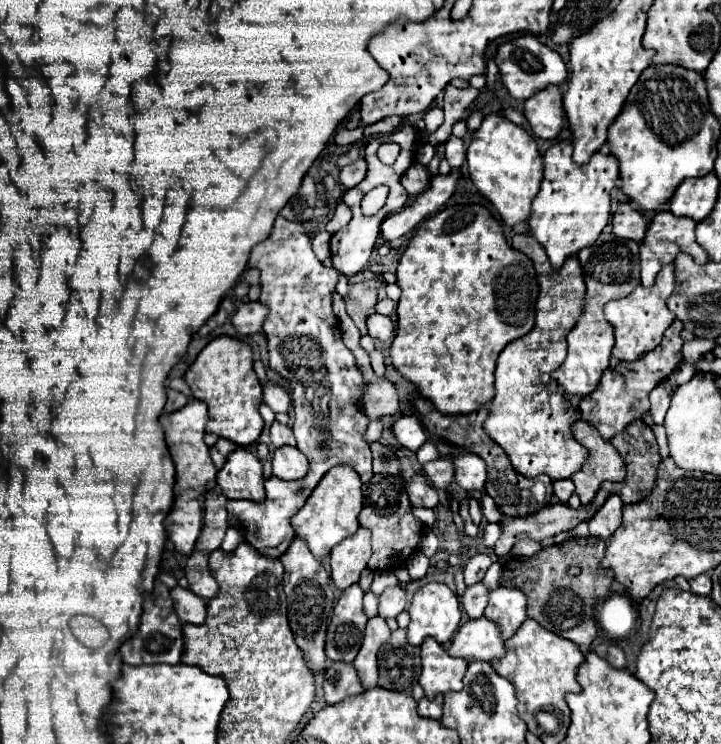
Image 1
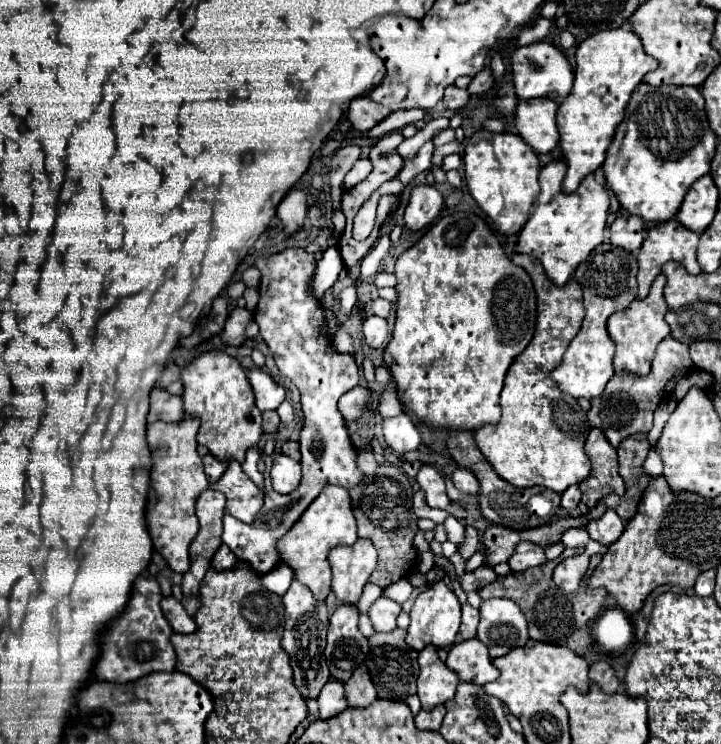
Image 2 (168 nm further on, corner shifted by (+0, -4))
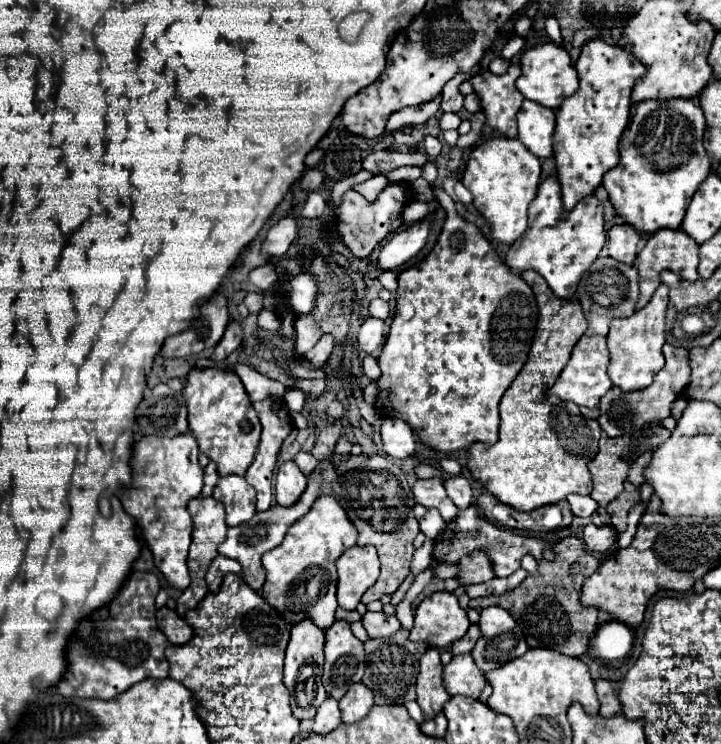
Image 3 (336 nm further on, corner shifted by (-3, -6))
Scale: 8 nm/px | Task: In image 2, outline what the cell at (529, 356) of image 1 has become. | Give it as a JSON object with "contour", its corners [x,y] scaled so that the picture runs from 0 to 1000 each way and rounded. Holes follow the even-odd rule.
{"contour":[[[713,340],[707,348],[716,356],[724,356],[741,378],[746,399],[743,448],[732,466],[710,485],[702,501],[699,523],[693,528],[696,563],[688,571],[666,574],[660,579],[660,598],[685,625],[688,636],[705,649],[716,655],[752,652],[779,663],[791,652],[818,638],[818,617],[810,609],[810,593],[818,579],[813,552],[807,552],[799,539],[777,539],[782,528],[774,520],[766,520],[768,512],[763,509],[763,499],[777,491],[779,477],[807,437],[807,388],[796,375],[779,386],[768,383],[760,375],[752,353],[741,345]]]}

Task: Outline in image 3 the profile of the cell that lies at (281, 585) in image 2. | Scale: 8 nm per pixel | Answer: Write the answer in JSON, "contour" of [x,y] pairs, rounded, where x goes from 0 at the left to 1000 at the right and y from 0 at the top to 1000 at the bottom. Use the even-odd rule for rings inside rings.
{"contour":[[[301,746],[295,751],[295,757],[290,759],[287,770],[284,770],[284,781],[287,781],[287,789],[290,789],[293,797],[301,797],[304,794],[307,778],[315,770],[334,770],[334,759],[329,754],[323,754],[323,751],[312,751],[312,749]]]}

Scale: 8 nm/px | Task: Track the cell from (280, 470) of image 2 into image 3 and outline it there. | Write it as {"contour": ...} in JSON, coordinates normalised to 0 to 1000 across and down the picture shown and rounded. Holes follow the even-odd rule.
{"contour":[[[398,620],[384,633],[381,647],[381,671],[390,681],[404,681],[423,660],[426,641],[415,633],[415,628],[406,620]]]}

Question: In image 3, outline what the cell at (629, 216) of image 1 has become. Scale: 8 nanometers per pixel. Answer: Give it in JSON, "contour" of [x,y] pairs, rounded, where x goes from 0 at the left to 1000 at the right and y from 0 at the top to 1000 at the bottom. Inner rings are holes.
{"contour":[[[867,300],[847,305],[842,335],[850,348],[878,356],[883,345],[883,329],[886,329],[886,313],[875,302]]]}

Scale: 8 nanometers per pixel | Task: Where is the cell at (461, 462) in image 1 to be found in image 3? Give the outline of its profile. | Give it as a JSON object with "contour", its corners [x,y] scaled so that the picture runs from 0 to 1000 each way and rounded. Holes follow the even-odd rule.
{"contour":[[[634,638],[634,641],[623,641],[623,644],[617,644],[617,657],[620,657],[623,671],[626,671],[637,684],[645,684],[645,681],[653,679],[656,660],[653,660],[650,647],[648,647],[642,638]]]}

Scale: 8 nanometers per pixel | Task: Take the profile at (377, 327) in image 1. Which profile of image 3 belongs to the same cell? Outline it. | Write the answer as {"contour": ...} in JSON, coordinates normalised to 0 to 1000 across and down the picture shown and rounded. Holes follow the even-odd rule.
{"contour":[[[509,429],[495,450],[495,464],[503,474],[520,477],[531,466],[531,453],[534,453],[534,434],[528,429]]]}

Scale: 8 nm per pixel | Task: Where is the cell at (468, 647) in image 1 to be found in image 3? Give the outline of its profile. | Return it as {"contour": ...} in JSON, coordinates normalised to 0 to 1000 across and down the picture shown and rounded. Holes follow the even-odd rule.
{"contour":[[[634,880],[626,886],[623,894],[617,894],[614,918],[623,934],[664,940],[675,915],[667,902],[662,902],[662,894],[656,891],[653,880]]]}

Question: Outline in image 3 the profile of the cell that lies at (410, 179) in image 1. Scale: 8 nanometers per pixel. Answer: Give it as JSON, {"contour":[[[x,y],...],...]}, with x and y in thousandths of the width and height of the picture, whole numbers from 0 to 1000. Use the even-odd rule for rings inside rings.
{"contour":[[[520,235],[520,238],[515,238],[515,241],[503,243],[503,246],[490,249],[490,254],[492,254],[495,259],[501,259],[509,270],[517,270],[517,267],[523,267],[523,262],[534,254],[534,249],[540,249],[540,243],[537,243],[531,235]]]}

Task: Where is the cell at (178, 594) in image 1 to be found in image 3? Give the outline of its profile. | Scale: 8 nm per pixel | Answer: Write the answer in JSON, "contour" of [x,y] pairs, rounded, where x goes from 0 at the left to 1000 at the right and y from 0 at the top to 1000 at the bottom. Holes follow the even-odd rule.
{"contour":[[[226,816],[218,821],[218,843],[232,853],[237,867],[257,867],[268,856],[268,845],[243,821]]]}

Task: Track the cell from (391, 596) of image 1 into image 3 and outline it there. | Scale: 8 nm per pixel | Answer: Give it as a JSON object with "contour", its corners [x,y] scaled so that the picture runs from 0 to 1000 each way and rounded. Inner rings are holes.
{"contour":[[[509,821],[509,824],[503,827],[501,837],[503,837],[512,859],[540,856],[540,853],[545,853],[551,845],[556,845],[551,829],[548,829],[548,827],[534,827],[531,821],[526,821],[526,824]]]}

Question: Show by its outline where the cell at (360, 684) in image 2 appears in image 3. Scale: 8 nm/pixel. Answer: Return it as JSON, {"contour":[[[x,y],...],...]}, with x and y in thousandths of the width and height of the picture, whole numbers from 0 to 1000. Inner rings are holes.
{"contour":[[[492,918],[490,923],[484,923],[484,929],[470,942],[476,972],[495,972],[512,958],[515,950],[517,950],[517,931],[503,918]]]}

